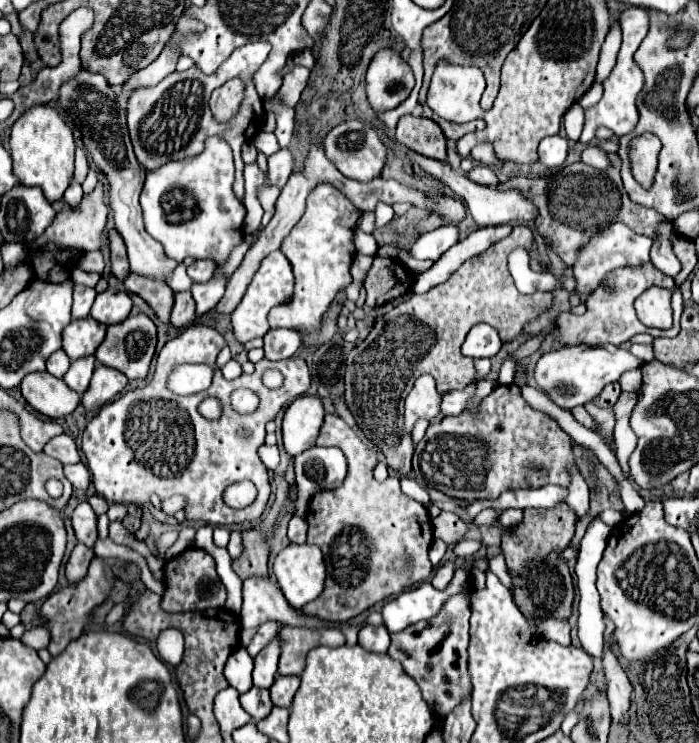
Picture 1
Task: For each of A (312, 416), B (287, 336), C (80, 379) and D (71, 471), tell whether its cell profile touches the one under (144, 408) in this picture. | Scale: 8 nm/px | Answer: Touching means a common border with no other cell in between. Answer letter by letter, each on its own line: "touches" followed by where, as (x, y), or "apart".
A: touches (298, 397)
B: touches (279, 360)
C: apart
D: touches (88, 471)

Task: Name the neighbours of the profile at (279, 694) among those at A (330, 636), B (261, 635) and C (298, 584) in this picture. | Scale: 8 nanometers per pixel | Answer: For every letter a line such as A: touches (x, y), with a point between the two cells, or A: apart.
A: touches (289, 674)
B: apart
C: apart

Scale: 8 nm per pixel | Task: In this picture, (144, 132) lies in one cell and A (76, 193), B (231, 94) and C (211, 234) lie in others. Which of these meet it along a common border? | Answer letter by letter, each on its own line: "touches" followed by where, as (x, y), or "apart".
A: apart
B: touches (238, 108)
C: touches (233, 162)

